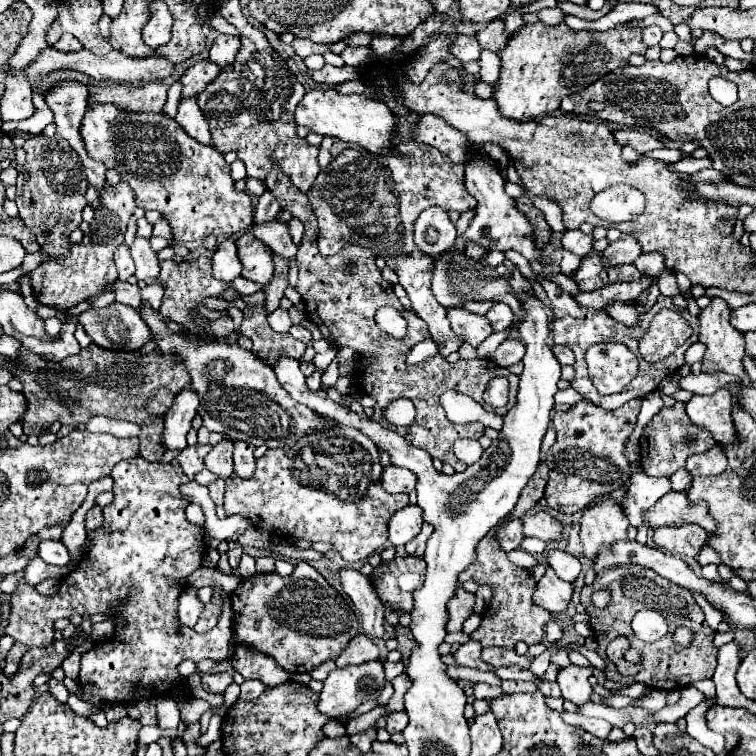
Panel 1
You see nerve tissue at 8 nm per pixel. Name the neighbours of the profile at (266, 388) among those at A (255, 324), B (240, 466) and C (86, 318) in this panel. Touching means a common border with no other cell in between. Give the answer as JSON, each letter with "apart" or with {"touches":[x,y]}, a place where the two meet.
{"A":{"touches":[262,359]},"B":{"touches":[245,440]},"C":{"touches":[144,322]}}

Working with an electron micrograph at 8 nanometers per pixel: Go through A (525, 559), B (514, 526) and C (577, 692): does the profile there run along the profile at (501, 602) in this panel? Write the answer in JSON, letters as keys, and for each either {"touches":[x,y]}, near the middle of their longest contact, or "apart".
{"A":{"touches":[513,563]},"B":{"touches":[498,542]},"C":"apart"}

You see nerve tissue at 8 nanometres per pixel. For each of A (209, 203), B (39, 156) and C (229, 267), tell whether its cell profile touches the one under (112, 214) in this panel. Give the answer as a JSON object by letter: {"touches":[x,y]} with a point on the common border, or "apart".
{"A":{"touches":[132,190]},"B":{"touches":[56,254]},"C":"apart"}

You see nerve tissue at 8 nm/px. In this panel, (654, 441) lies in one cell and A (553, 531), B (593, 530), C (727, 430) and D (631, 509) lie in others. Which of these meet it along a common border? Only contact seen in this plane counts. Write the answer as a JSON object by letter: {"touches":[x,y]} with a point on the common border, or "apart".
{"A":"apart","B":"apart","C":{"touches":[699,424]},"D":{"touches":[655,476]}}

